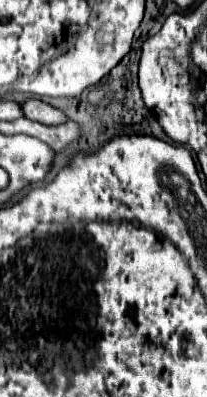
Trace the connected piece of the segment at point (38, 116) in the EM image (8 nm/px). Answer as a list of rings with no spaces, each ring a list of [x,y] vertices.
[[[29,99],[21,107],[25,111],[25,117],[29,117],[37,123],[43,123],[43,125],[61,125],[67,121],[67,115],[61,109],[51,107],[49,103],[45,103],[41,99]]]

